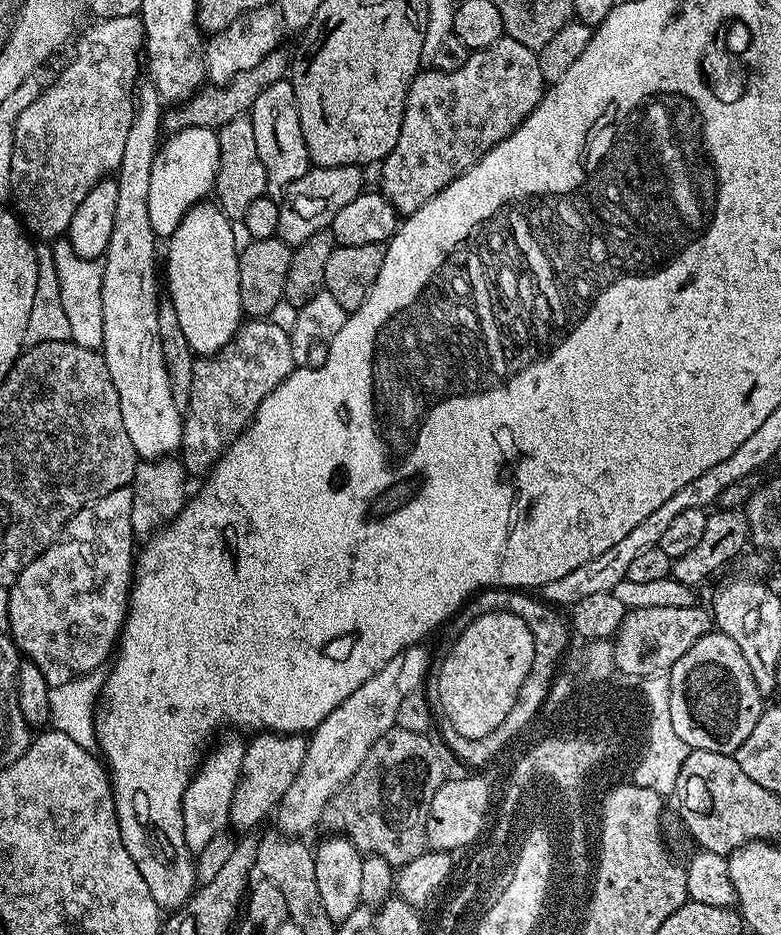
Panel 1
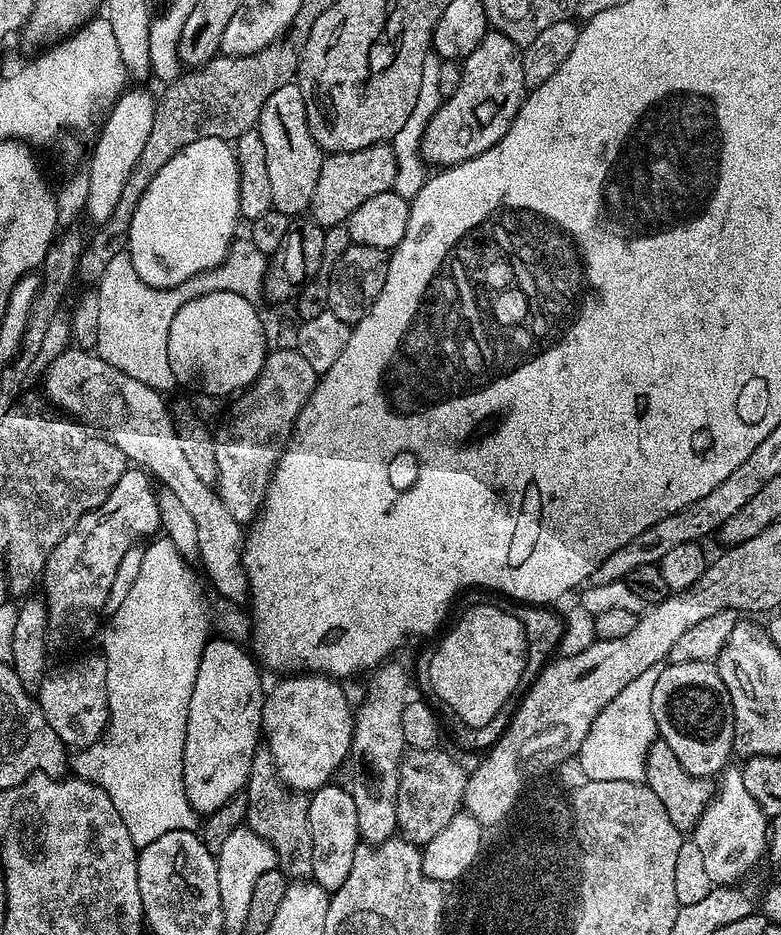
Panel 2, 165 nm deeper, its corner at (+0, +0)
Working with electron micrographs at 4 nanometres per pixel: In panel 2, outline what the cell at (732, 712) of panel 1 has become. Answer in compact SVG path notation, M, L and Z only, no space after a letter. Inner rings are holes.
M713 661L665 663L654 685L653 714L659 739L674 750L687 772L712 778L729 767L728 759L734 756L732 699Z

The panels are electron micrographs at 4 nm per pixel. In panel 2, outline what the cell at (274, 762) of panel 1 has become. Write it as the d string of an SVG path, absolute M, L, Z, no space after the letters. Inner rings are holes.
M292 674L281 684L267 689L262 706L263 743L274 758L274 766L278 770L280 780L285 788L296 792L317 792L322 785L329 783L332 776L340 768L340 763L349 759L352 751L352 729L354 727L354 708L348 705L348 696L339 679L327 674Z

